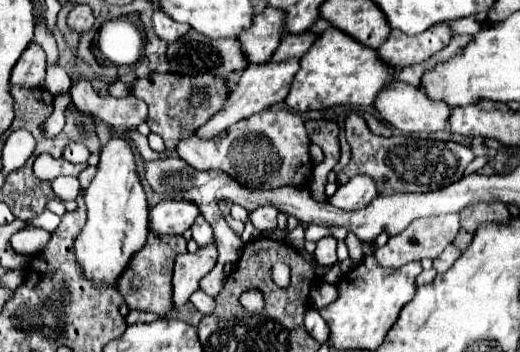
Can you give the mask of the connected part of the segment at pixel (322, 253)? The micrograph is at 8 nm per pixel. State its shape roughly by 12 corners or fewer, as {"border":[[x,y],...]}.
{"border":[[322,238],[314,256],[322,266],[336,264],[336,240]]}

